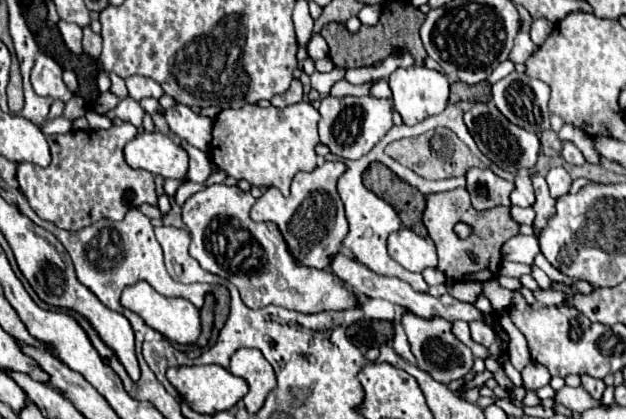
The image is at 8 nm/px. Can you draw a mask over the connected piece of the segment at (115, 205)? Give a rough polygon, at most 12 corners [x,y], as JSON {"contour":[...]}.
{"contour":[[131,123],[47,135],[51,165],[17,165],[31,209],[65,231],[157,205],[131,169]]}

